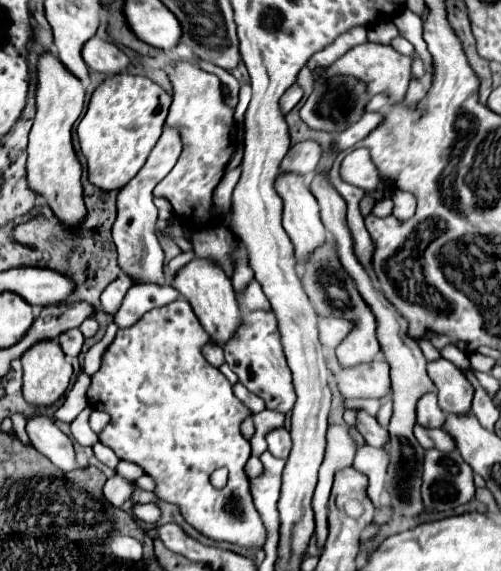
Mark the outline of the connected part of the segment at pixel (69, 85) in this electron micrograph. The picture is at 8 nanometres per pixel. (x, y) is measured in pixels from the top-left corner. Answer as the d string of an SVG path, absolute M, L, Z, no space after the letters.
M45 51L37 63L37 89L35 107L37 115L29 133L29 159L27 159L27 179L33 191L47 195L49 207L69 227L77 227L81 217L85 219L83 187L81 187L81 163L73 149L71 129L83 111L83 83L73 73L69 73L53 51Z

